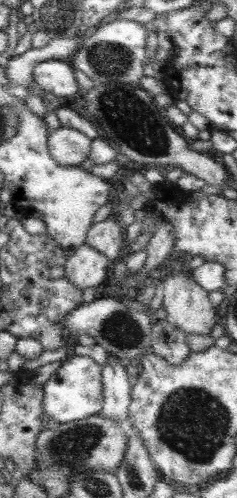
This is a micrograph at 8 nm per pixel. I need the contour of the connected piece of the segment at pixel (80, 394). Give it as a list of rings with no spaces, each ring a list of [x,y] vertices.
[[[69,355],[56,373],[43,384],[45,391],[44,409],[52,418],[52,423],[81,421],[99,414],[104,402],[103,379],[100,373],[103,366],[89,356]]]

